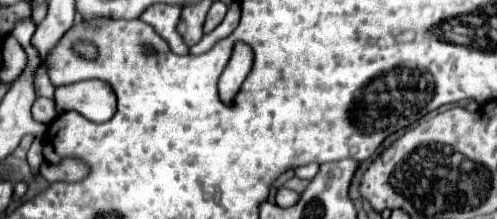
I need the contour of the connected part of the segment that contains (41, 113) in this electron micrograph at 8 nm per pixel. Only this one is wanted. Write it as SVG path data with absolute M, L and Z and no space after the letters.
M38 97L36 103L32 105L32 117L40 123L50 123L56 117L54 111L54 101L46 99L46 97Z

